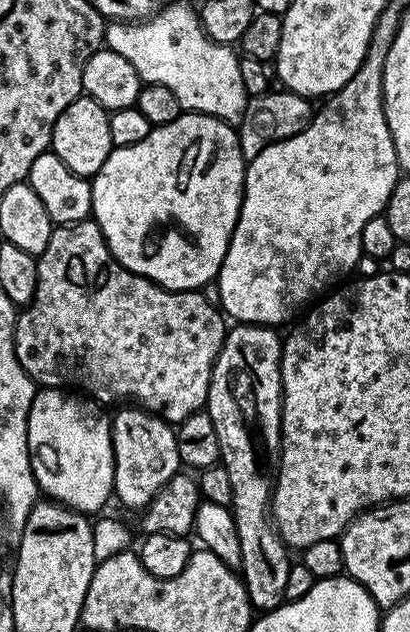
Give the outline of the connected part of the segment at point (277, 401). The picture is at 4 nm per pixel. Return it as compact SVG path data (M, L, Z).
M239 323L231 326L222 342L218 359L214 362L205 410L216 425L216 437L220 437L220 463L228 469L232 481L232 501L236 533L240 533L242 584L255 612L275 611L282 606L288 589L288 569L291 552L278 536L272 522L270 501L274 498L274 481L282 457L282 341L283 336L273 327L261 327L258 323Z

